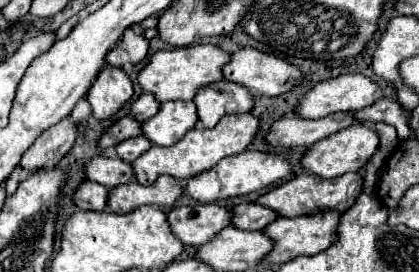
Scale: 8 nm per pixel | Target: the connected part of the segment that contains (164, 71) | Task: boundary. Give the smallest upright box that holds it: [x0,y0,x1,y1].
[139,44,231,102]

